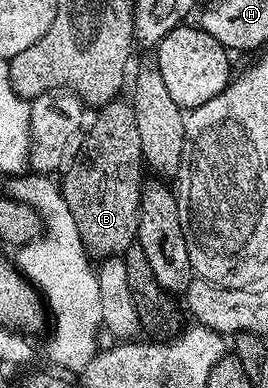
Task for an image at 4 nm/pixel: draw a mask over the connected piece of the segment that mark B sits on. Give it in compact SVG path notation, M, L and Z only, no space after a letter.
M118 98L96 111L96 118L88 123L86 130L80 137L79 155L70 159L69 165L62 171L63 184L61 191L69 211L73 214L74 223L77 224L77 231L83 246L87 249L88 255L96 259L113 258L122 256L130 246L136 245L139 233L139 200L141 197L141 185L139 180L144 172L144 159L141 150L141 140L135 124L134 110L130 101Z

